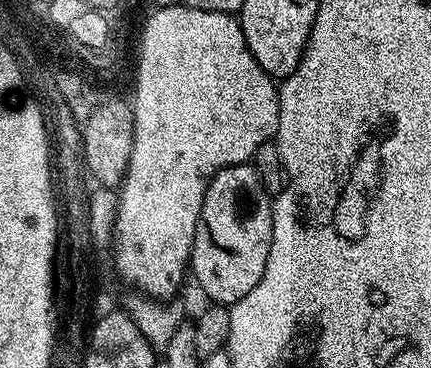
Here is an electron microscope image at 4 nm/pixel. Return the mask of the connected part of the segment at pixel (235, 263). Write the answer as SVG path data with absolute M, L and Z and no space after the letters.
M252 163L231 165L212 176L202 203L190 262L191 276L196 276L209 302L230 307L258 287L272 242L274 197L271 192L268 194L267 187L265 178Z

